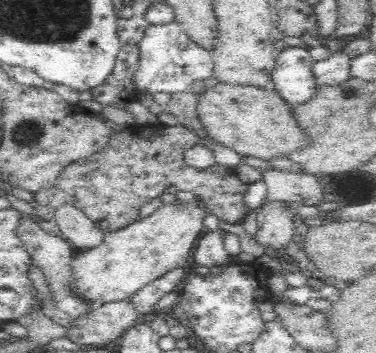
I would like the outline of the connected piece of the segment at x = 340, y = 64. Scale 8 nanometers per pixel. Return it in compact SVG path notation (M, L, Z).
M337 51L328 58L320 61L313 61L311 72L317 85L337 86L349 79L350 58Z

